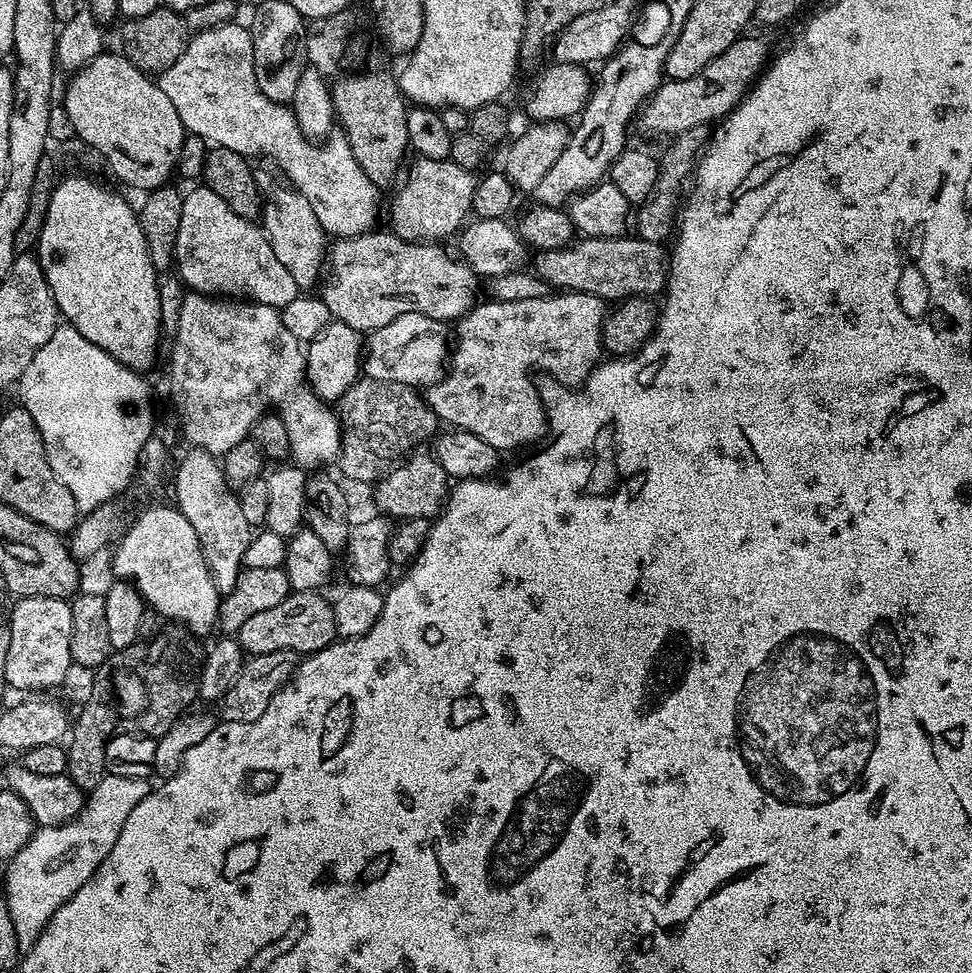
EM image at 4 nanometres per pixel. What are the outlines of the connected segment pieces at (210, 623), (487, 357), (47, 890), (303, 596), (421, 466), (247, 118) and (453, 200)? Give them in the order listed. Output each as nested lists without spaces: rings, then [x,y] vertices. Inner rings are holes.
[[[148,508],[129,526],[128,533],[125,536],[124,534],[125,532],[119,537],[120,545],[111,553],[115,575],[133,584],[151,611],[153,608],[154,611],[169,616],[177,625],[186,626],[189,633],[197,632],[200,636],[208,636],[212,631],[215,633],[220,619],[222,593],[216,588],[214,578],[202,558],[194,526],[190,526],[190,522],[180,513],[179,508]]]
[[[567,290],[557,291],[542,298],[523,299],[522,301],[500,301],[489,299],[488,304],[483,302],[477,303],[471,311],[465,316],[461,316],[454,328],[454,343],[450,348],[450,359],[446,365],[446,371],[440,380],[427,389],[426,399],[428,405],[432,407],[432,413],[436,415],[437,421],[444,420],[453,429],[469,431],[470,434],[482,438],[483,442],[489,443],[490,446],[497,450],[504,448],[520,448],[523,444],[528,444],[531,440],[536,440],[540,435],[546,432],[546,409],[542,403],[542,396],[539,391],[527,392],[524,389],[524,371],[527,368],[537,368],[540,372],[549,372],[553,381],[559,382],[565,386],[580,386],[587,380],[592,369],[596,367],[602,356],[602,330],[604,329],[604,317],[606,315],[605,301],[599,300],[594,294],[589,292],[570,292]]]
[[[105,774],[102,782],[98,782],[96,788],[91,789],[87,797],[86,805],[75,820],[62,826],[50,826],[49,828],[37,827],[32,837],[25,846],[7,865],[8,873],[4,876],[3,900],[8,904],[10,918],[14,922],[14,934],[16,943],[21,949],[27,950],[32,947],[42,933],[44,927],[50,922],[52,915],[82,886],[90,877],[96,875],[96,867],[114,850],[114,842],[118,842],[118,834],[122,834],[122,826],[126,826],[126,818],[130,818],[130,810],[142,802],[150,791],[150,784],[147,779],[126,778],[125,776],[110,776]]]
[[[319,591],[292,592],[278,606],[270,610],[258,610],[246,622],[242,622],[238,633],[240,647],[249,657],[274,654],[274,650],[286,650],[297,654],[311,654],[322,650],[337,639],[334,626],[334,610],[329,601],[320,597]]]
[[[421,446],[413,448],[399,463],[389,467],[380,479],[375,481],[375,488],[376,504],[380,507],[377,509],[383,515],[389,518],[399,518],[401,521],[414,518],[431,521],[444,511],[450,491],[450,477],[436,460],[434,452]]]
[[[240,22],[220,24],[217,28],[206,28],[197,31],[195,35],[189,39],[186,50],[180,55],[178,62],[174,62],[174,66],[170,66],[164,72],[159,73],[158,83],[162,94],[166,94],[166,98],[170,98],[170,102],[174,102],[174,110],[178,110],[178,118],[191,135],[200,136],[209,145],[229,148],[249,158],[269,156],[269,158],[288,175],[287,183],[304,195],[310,202],[310,206],[314,206],[314,214],[318,214],[318,222],[324,227],[325,233],[327,233],[329,237],[343,238],[346,236],[361,236],[364,232],[375,229],[377,227],[376,215],[380,212],[381,193],[378,191],[376,185],[370,182],[370,178],[366,178],[362,166],[358,166],[358,162],[350,150],[350,142],[342,134],[332,134],[323,142],[313,142],[304,136],[302,130],[299,128],[298,122],[295,120],[295,114],[288,104],[275,104],[266,94],[262,94],[262,90],[256,81],[256,63],[254,62],[254,54],[252,53],[252,38],[253,35],[251,31],[249,31],[245,25],[243,28]]]
[[[421,156],[413,161],[412,165],[410,165],[411,163],[407,165],[406,171],[403,173],[404,185],[401,186],[400,193],[392,200],[391,231],[402,237],[403,240],[417,242],[440,242],[443,241],[443,236],[453,235],[452,237],[455,237],[465,223],[465,210],[471,209],[477,177],[471,171],[460,168],[452,159],[431,160]]]

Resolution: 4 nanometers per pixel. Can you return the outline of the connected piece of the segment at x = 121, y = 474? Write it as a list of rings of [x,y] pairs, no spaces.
[[[61,323],[54,330],[50,342],[34,354],[18,381],[22,406],[34,418],[46,446],[46,458],[58,478],[74,494],[74,502],[81,513],[93,512],[112,502],[112,499],[136,476],[140,452],[152,436],[152,408],[140,389],[141,377],[131,368],[125,368],[114,357],[106,354],[94,342],[82,338],[71,324]]]

